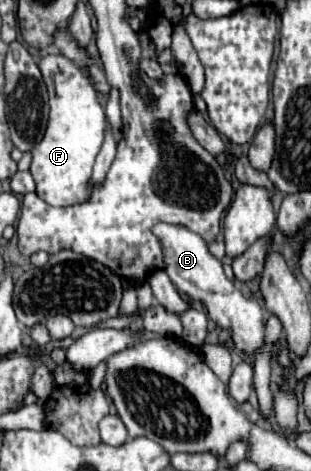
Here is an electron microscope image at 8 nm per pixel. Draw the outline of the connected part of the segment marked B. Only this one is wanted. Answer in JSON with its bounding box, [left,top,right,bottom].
[153,224,265,356]

